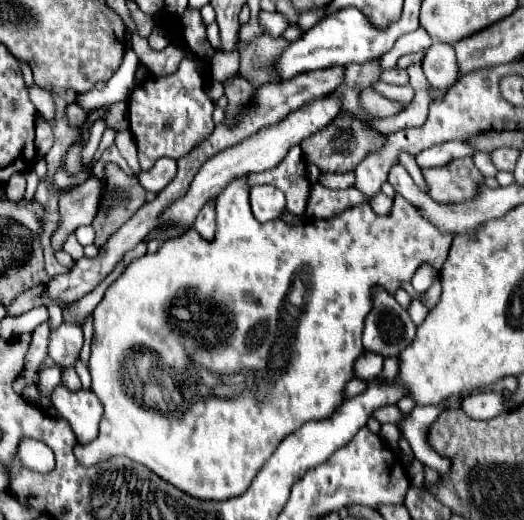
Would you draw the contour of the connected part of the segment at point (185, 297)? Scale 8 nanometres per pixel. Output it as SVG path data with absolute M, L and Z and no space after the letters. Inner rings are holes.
M234 180L216 200L216 236L212 242L204 240L200 234L196 234L192 228L180 236L180 238L172 238L160 244L156 254L144 254L142 258L134 260L126 272L108 288L108 292L104 294L102 302L96 306L96 310L92 312L92 322L94 322L94 334L92 334L92 354L90 354L90 374L92 374L92 392L98 396L98 400L104 406L104 414L100 420L100 432L96 436L96 440L88 442L88 444L76 444L74 446L74 456L82 466L96 466L104 460L110 460L114 456L126 456L138 464L144 464L150 472L154 472L156 476L160 476L162 480L166 480L168 484L176 486L178 490L182 490L184 494L198 498L198 500L214 500L214 502L222 502L222 500L230 500L240 496L242 492L246 492L248 484L252 482L252 476L256 476L256 472L260 470L260 464L264 464L264 460L268 460L268 456L272 456L272 452L276 450L276 446L280 444L280 440L284 440L284 436L288 436L288 432L294 432L296 428L300 428L300 424L306 424L308 420L324 420L328 416L332 416L332 412L344 402L342 398L342 390L346 386L348 380L352 380L352 364L356 362L356 356L362 354L362 326L364 326L364 318L366 314L372 310L372 288L380 286L390 294L396 294L396 290L400 288L402 282L410 282L414 272L422 266L428 264L436 270L436 278L432 282L432 286L424 293L425 306L431 310L440 298L440 270L442 264L448 258L448 250L452 240L448 240L448 236L440 236L440 232L436 232L436 228L432 228L432 224L428 224L428 220L424 220L420 216L420 212L416 212L416 208L412 208L412 204L408 204L408 200L404 200L400 194L396 194L394 198L394 206L390 210L388 216L378 216L374 214L374 210L370 208L370 204L358 204L354 208L344 210L338 216L332 218L324 218L324 220L310 220L304 226L290 226L284 224L280 220L268 222L268 224L260 224L252 212L250 212L250 204L248 204L248 188L244 188L244 180ZM164 304L172 304L168 310L164 310ZM290 330L290 358L288 362L276 366L272 362L272 348L274 344L280 340L282 332ZM132 350L150 350L158 356L158 360L162 360L162 364L174 372L178 372L178 376L174 378L174 386L178 386L178 392L182 394L180 398L170 398L164 400L162 404L154 404L154 402L146 402L144 394L136 390L134 382L126 376L126 372L122 372L122 364L128 358L128 352ZM194 370L210 370L214 374L222 376L222 392L218 390L218 386L206 386L202 382L202 376L190 376L186 372L194 372Z

